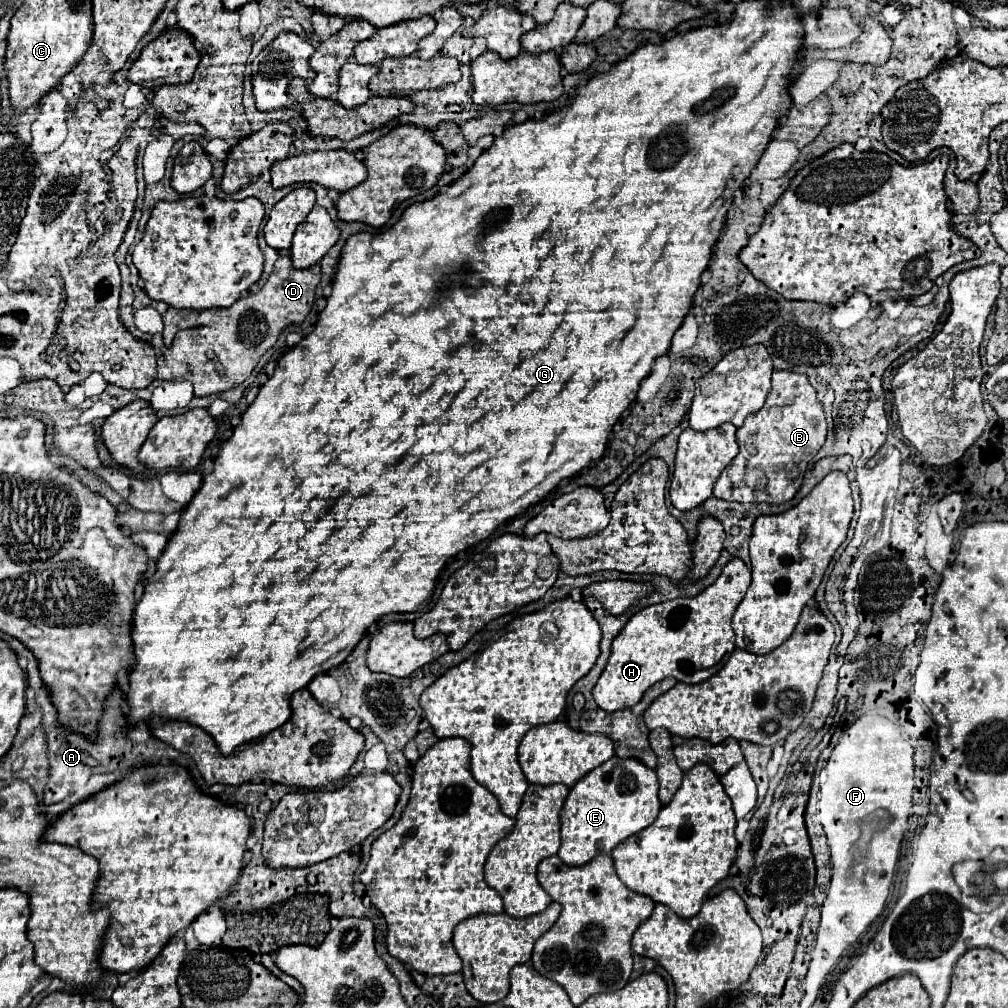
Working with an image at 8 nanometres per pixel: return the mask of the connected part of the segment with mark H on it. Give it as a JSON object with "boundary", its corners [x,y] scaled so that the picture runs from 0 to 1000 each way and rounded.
{"boundary":[[[725,554],[715,571],[689,593],[672,593],[630,607],[610,631],[606,651],[594,671],[588,692],[596,704],[612,706],[630,700],[642,683],[668,671],[680,679],[693,679],[717,663],[717,655],[729,645],[725,611],[745,579],[745,567],[737,556]]]}

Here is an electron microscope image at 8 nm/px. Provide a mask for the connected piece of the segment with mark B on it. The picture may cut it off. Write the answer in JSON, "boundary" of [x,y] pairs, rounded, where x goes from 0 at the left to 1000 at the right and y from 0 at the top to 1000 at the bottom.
{"boundary":[[[781,367],[767,369],[767,385],[759,397],[759,403],[747,413],[739,415],[739,421],[731,425],[733,450],[719,464],[709,480],[709,492],[729,498],[763,498],[775,500],[785,496],[801,466],[807,450],[818,438],[820,419],[816,403],[809,393],[807,383],[799,371]]]}

